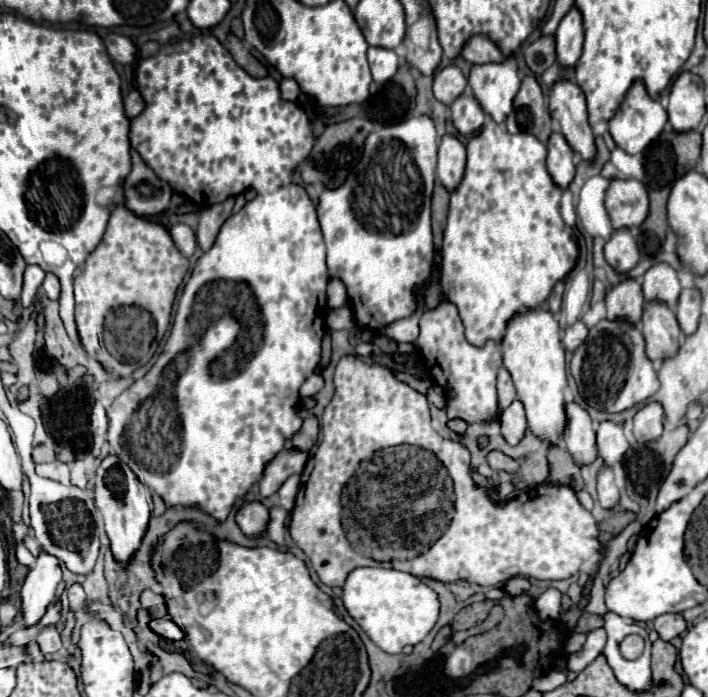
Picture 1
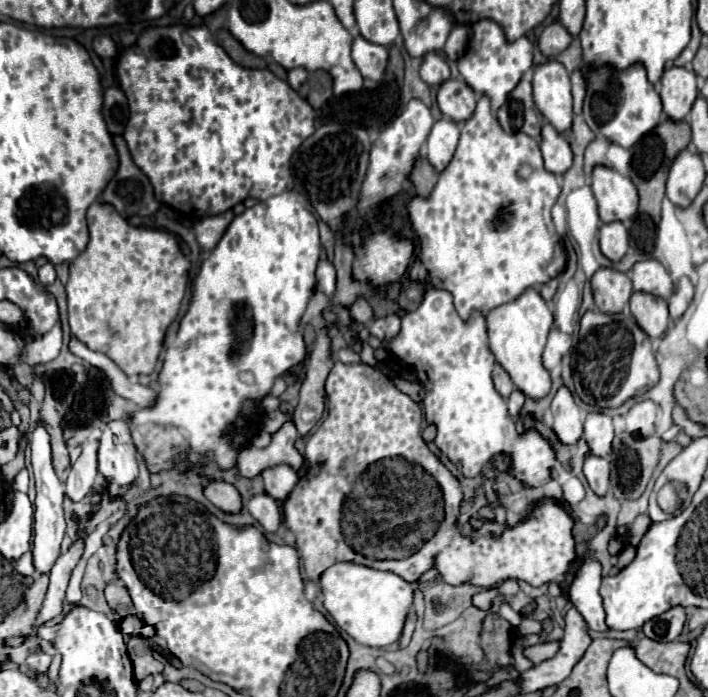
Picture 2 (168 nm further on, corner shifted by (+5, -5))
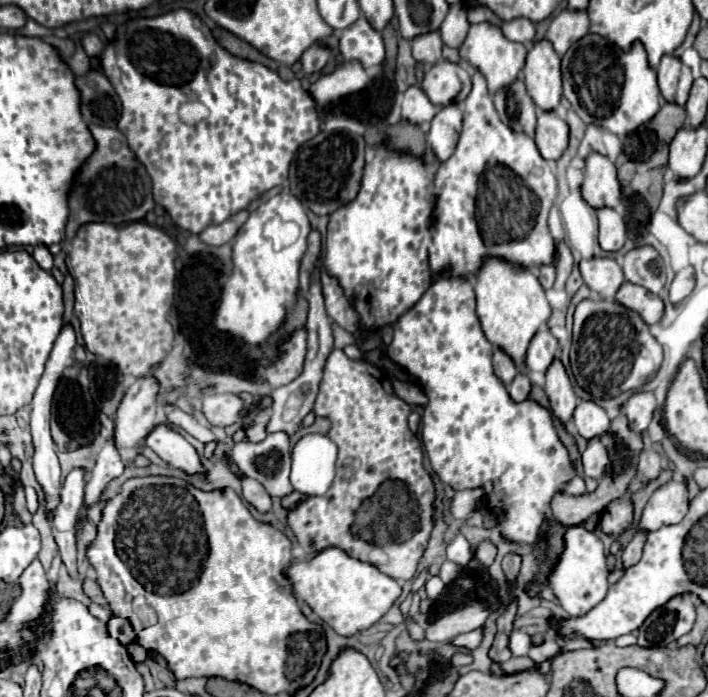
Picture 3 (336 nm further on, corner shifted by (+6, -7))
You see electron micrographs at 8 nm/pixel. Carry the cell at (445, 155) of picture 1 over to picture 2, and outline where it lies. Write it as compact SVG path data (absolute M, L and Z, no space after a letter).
M441 118L433 124L427 138L427 158L437 172L443 172L447 162L451 162L459 142L459 126L451 118Z

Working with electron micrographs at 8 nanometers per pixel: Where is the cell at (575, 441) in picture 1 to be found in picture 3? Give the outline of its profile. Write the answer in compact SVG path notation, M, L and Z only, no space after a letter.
M554 360L546 372L546 386L544 386L548 400L550 400L550 410L552 414L566 426L572 420L574 408L578 404L578 398L572 390L570 378L562 366L560 360Z

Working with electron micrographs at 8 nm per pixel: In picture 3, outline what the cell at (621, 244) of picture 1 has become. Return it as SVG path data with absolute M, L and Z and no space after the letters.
M600 208L598 222L600 222L600 248L606 252L618 252L626 242L626 224L622 214L614 208Z

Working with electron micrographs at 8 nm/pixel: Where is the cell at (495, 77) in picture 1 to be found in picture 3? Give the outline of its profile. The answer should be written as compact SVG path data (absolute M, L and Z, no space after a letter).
M488 22L472 24L470 32L468 32L466 40L464 40L464 44L460 46L460 58L462 58L462 62L468 68L476 68L478 72L482 72L482 76L488 82L488 90L490 90L492 96L498 94L502 88L508 88L516 80L518 72L526 64L526 52L528 52L528 48L524 44L510 42L502 34L502 30L498 26L488 24Z

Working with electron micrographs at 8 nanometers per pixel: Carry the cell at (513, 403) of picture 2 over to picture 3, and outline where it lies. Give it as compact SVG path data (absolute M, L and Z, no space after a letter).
M518 374L516 378L514 378L514 382L508 386L508 394L510 394L510 398L514 400L514 402L524 402L526 398L528 398L528 394L530 394L530 380L528 380L528 376L526 374Z

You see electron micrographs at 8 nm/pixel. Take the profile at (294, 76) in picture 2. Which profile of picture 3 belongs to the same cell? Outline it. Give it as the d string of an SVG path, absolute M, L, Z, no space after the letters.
M312 46L312 48L308 48L308 50L302 54L302 60L300 60L302 72L304 72L306 76L320 72L320 70L324 68L324 64L328 62L328 58L330 58L330 52L328 52L326 48L322 48L322 46Z

